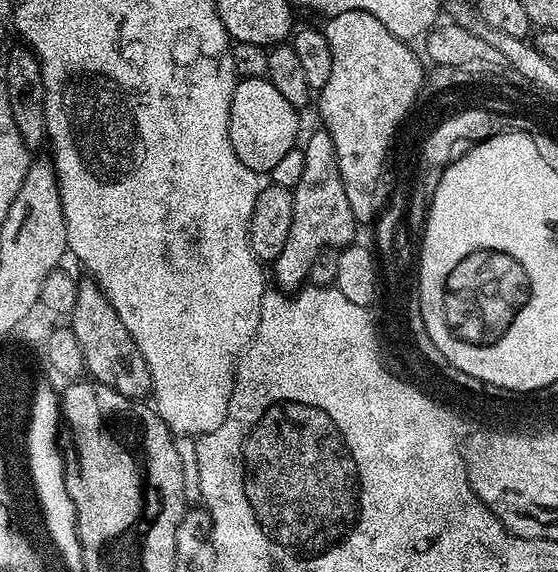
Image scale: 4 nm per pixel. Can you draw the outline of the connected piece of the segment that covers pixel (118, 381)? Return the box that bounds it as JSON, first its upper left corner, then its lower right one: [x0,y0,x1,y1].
[68,279,152,400]

